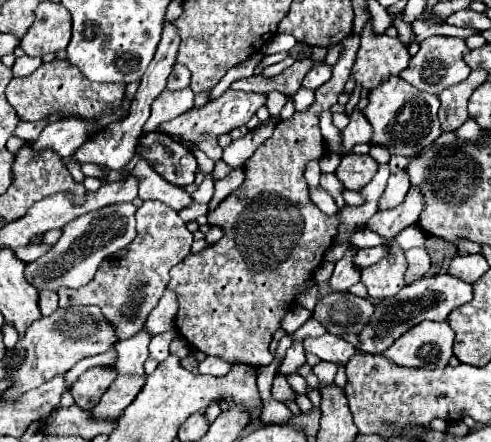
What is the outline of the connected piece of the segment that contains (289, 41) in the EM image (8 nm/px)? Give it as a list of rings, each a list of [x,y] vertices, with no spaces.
[[[276,34],[264,48],[266,54],[276,54],[276,52],[286,52],[296,44],[296,40],[290,34]]]

